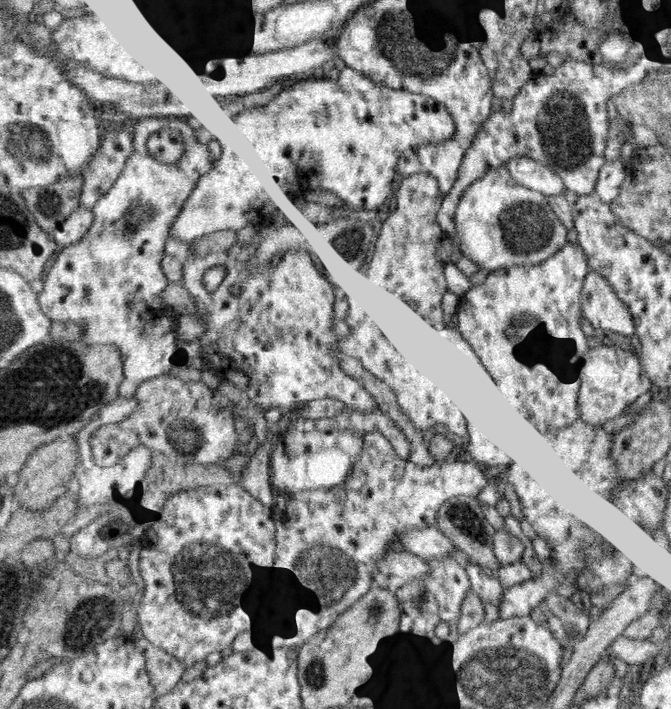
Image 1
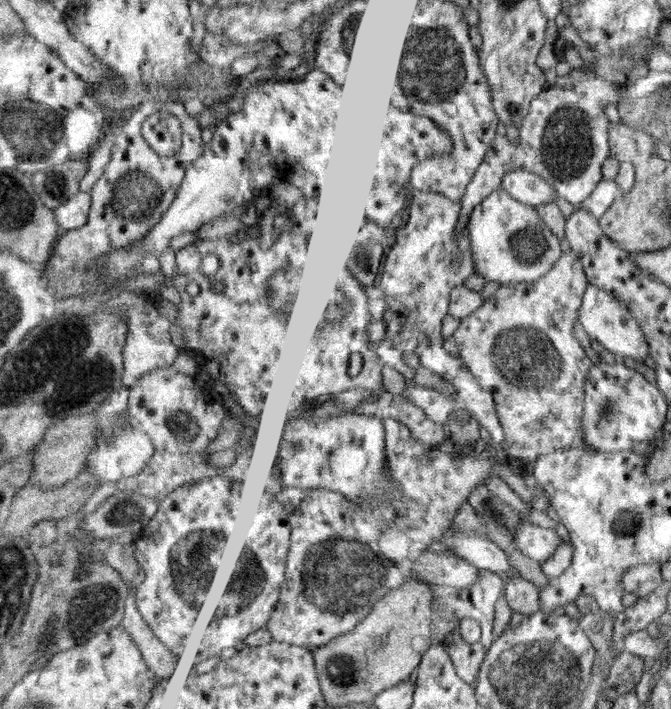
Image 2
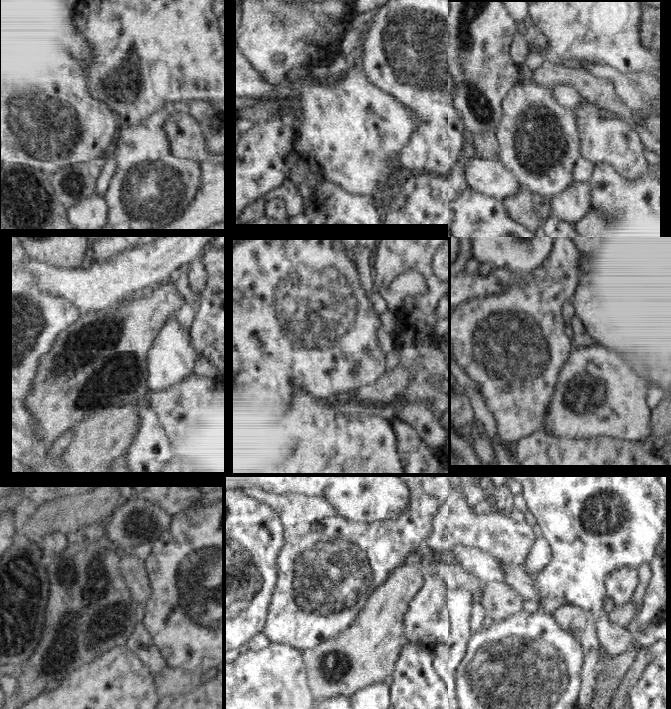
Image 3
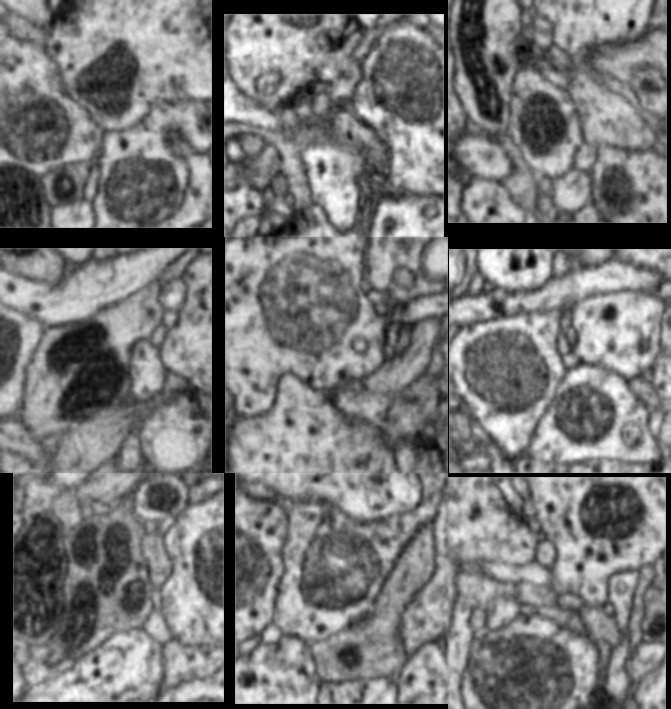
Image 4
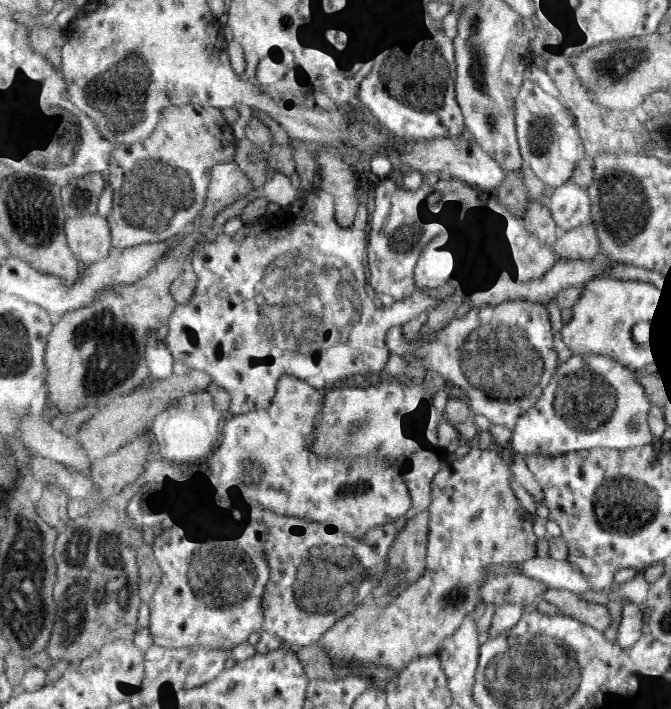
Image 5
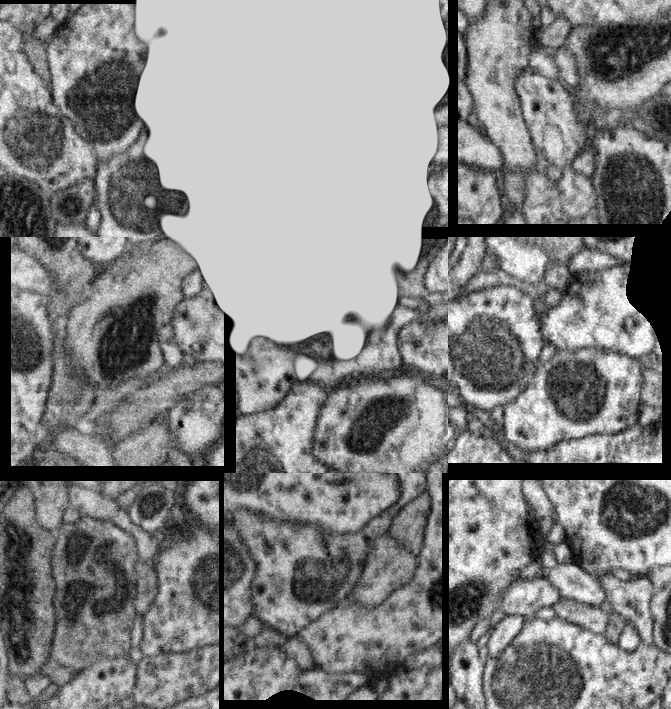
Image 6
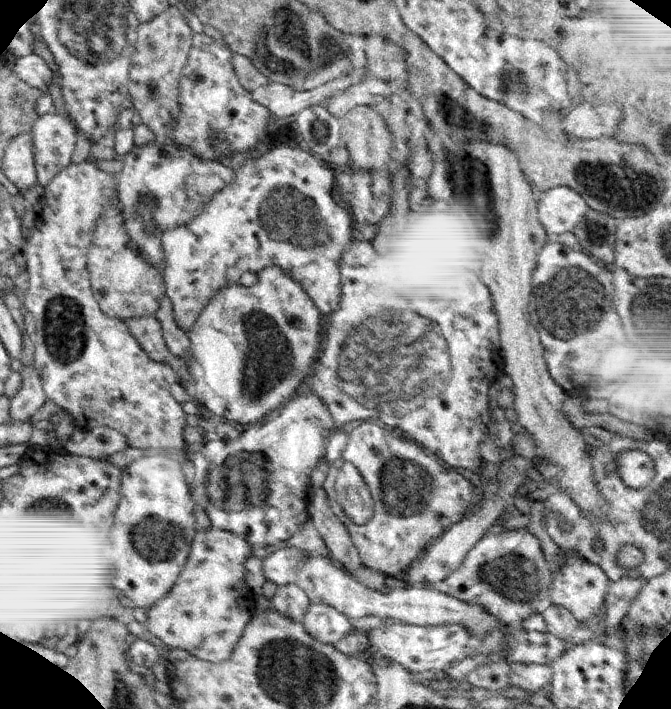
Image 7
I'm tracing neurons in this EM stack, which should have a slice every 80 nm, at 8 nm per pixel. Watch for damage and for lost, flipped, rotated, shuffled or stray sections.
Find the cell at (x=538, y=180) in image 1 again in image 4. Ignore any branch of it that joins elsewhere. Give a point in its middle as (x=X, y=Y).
(x=484, y=158)

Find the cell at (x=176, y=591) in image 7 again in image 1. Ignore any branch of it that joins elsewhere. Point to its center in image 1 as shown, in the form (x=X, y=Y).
(x=603, y=307)

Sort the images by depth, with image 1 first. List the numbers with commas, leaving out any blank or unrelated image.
1, 2, 3, 4, 5, 6, 7

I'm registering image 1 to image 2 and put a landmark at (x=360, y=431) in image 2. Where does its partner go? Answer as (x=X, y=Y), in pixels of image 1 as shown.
(x=345, y=440)

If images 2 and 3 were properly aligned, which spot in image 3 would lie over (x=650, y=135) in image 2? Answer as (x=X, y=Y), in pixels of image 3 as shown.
(x=625, y=133)

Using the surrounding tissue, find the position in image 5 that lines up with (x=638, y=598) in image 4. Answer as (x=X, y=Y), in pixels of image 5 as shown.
(x=643, y=595)

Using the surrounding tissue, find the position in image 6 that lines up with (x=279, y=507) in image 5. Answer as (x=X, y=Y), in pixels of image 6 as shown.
(x=274, y=497)

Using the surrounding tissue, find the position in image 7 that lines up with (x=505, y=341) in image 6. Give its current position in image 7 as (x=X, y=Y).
(x=238, y=505)

